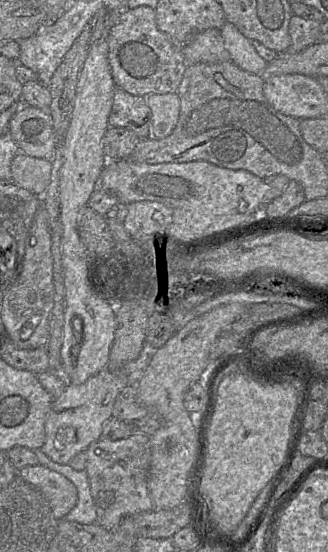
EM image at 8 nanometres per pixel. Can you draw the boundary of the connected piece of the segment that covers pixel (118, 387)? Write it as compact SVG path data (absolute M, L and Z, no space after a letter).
M105 368L82 384L71 383L66 386L63 393L52 402L50 412L45 420L45 441L41 450L58 464L68 464L76 454L86 451L90 444L102 437L104 424L113 416L115 400L127 384L120 371L110 371Z

